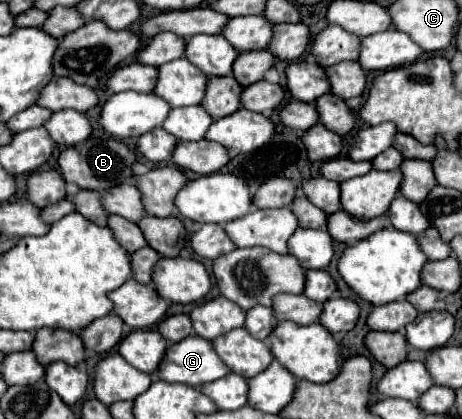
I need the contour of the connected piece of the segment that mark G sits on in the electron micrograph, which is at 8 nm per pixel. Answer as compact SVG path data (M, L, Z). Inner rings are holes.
M195 335L169 345L153 377L167 383L201 387L203 383L225 377L227 373L229 369L225 369L225 363L213 353L211 341Z

